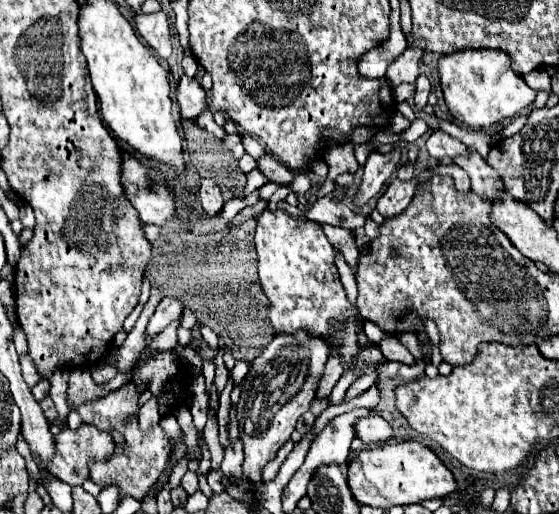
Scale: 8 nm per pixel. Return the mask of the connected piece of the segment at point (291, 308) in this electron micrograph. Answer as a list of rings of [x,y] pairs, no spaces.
[[[283,210],[277,212],[261,212],[257,218],[257,228],[255,228],[255,250],[257,250],[257,270],[259,270],[259,282],[261,282],[261,290],[269,302],[267,306],[267,316],[269,322],[275,330],[275,334],[291,334],[297,330],[305,330],[307,336],[319,336],[321,340],[327,340],[331,344],[331,352],[335,348],[343,348],[343,368],[345,370],[353,370],[355,376],[363,376],[363,370],[369,366],[377,368],[377,378],[379,380],[401,380],[411,382],[415,378],[425,376],[425,362],[417,362],[415,366],[407,366],[401,362],[391,362],[383,356],[383,352],[379,350],[379,344],[369,342],[365,346],[359,344],[359,324],[357,324],[357,308],[349,302],[347,292],[339,280],[339,272],[337,266],[333,262],[335,250],[331,248],[327,236],[323,234],[323,226],[319,222],[313,220],[295,220],[293,216],[289,216]]]

